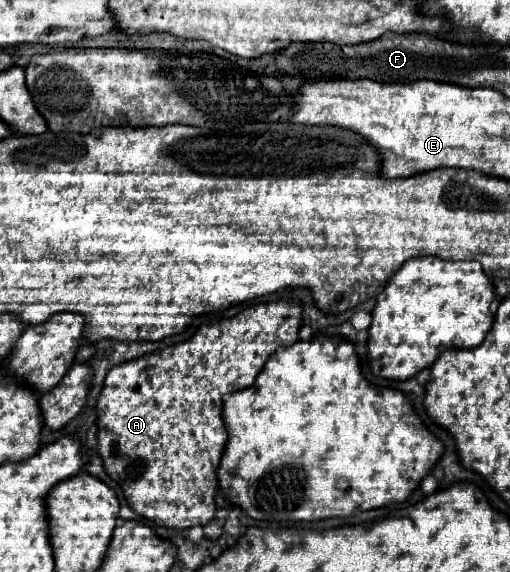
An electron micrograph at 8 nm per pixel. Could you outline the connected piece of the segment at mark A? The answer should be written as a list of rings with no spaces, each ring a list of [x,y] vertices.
[[[300,300],[254,304],[232,318],[202,324],[190,340],[122,362],[108,372],[98,398],[98,452],[106,472],[120,484],[134,512],[168,528],[190,528],[208,524],[214,518],[214,494],[218,490],[216,470],[228,442],[220,400],[226,392],[250,388],[274,350],[298,340],[302,312],[304,306]]]

